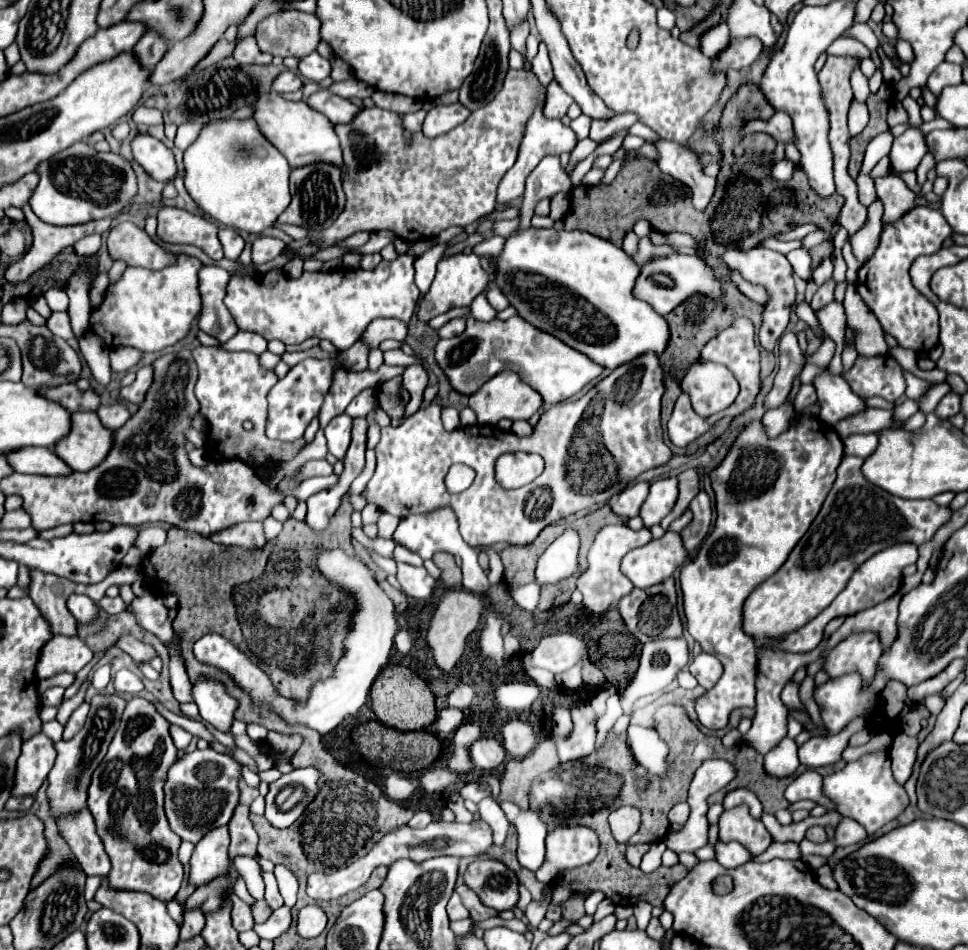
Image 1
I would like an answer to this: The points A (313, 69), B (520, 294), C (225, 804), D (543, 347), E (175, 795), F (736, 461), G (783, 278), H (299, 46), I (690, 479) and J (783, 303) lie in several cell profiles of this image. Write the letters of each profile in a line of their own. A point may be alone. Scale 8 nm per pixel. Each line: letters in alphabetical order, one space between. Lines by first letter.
A
B
C E
D
F
G J
H
I

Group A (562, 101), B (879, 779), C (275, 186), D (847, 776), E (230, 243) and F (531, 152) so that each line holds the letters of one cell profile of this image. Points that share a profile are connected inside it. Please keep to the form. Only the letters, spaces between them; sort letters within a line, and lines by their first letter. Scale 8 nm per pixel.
A
B D
C
E
F

